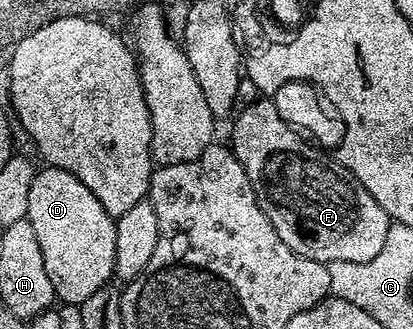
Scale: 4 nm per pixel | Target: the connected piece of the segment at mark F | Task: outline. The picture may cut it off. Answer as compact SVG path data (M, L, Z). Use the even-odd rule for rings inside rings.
M260 96L253 104L242 107L234 118L230 149L235 151L237 160L245 168L245 176L249 176L259 207L265 216L269 216L269 224L277 228L277 236L281 236L281 240L285 240L293 252L324 264L337 260L364 262L373 260L373 256L381 252L385 236L393 225L392 219L388 218L381 204L369 196L367 189L330 153L324 152L318 145L310 146L311 142L299 130L286 123L270 97Z

